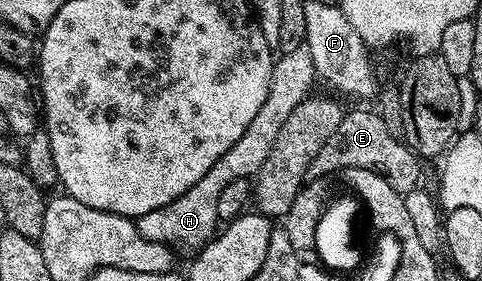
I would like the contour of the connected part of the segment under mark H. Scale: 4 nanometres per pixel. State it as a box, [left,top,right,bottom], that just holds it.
[137,48,317,252]

